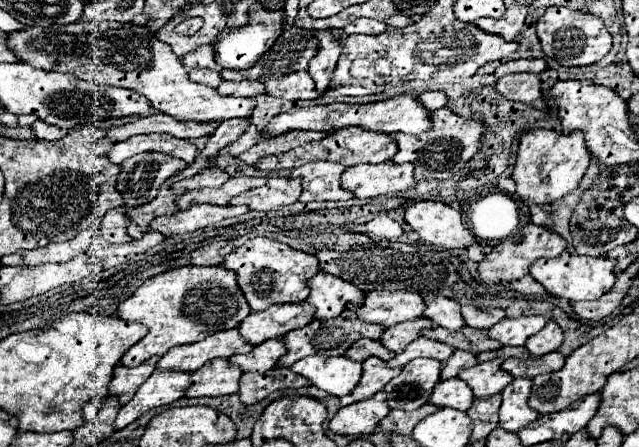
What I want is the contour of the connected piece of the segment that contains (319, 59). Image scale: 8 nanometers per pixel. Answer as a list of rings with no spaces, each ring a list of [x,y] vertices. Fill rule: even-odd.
[[[331,30],[315,32],[315,38],[319,40],[319,48],[317,48],[317,54],[311,58],[307,72],[311,74],[311,78],[317,84],[317,95],[321,96],[329,89],[331,72],[335,70],[335,64],[339,60],[343,42],[333,38]]]

